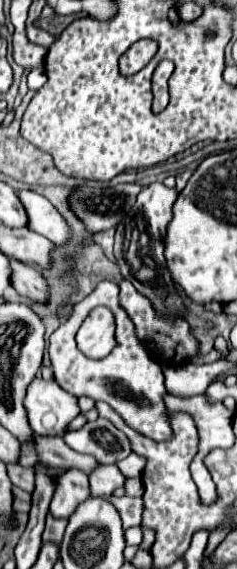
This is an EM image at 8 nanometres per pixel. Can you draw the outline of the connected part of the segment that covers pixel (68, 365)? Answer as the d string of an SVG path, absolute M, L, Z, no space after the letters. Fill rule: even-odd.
M102 280L92 294L88 294L82 302L78 302L74 308L76 312L72 312L72 316L50 336L50 362L52 362L52 370L56 376L56 382L70 392L72 396L88 396L92 400L104 400L108 402L120 416L122 420L134 428L138 434L152 438L156 442L162 442L166 438L170 438L170 424L166 424L166 404L162 402L162 396L166 394L164 388L164 374L158 362L154 362L144 346L138 342L136 334L134 334L134 324L130 320L130 316L126 314L126 310L120 306L118 300L118 284L110 282L110 280ZM96 306L108 306L114 316L116 316L116 348L112 350L110 356L106 356L104 360L92 360L88 356L84 356L78 346L76 346L76 332L80 328L80 322L84 320L86 312L94 310Z

